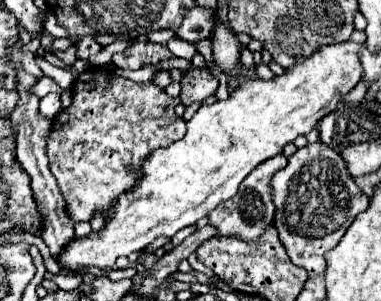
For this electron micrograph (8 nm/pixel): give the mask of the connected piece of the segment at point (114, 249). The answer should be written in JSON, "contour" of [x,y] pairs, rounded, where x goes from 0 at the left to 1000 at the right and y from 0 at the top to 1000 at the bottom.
{"contour":[[[921,133],[890,140],[890,146],[858,146],[843,153],[827,179],[785,206],[780,219],[764,219],[748,233],[743,252],[717,252],[711,266],[638,266],[627,286],[601,312],[596,332],[564,339],[564,346],[533,346],[517,379],[491,405],[491,445],[438,485],[407,498],[375,545],[375,591],[365,611],[344,631],[333,631],[307,671],[297,698],[297,724],[281,731],[276,757],[255,777],[234,777],[228,791],[197,791],[181,804],[181,817],[160,844],[160,877],[176,884],[186,904],[197,890],[218,884],[249,884],[260,897],[286,897],[307,850],[339,850],[349,837],[370,837],[386,824],[407,791],[417,784],[454,784],[475,757],[517,744],[517,731],[549,718],[554,698],[564,698],[580,671],[612,658],[627,631],[627,611],[638,591],[669,565],[675,545],[738,512],[743,485],[764,478],[780,452],[811,445],[848,385],[874,372],[895,326],[932,292],[932,279],[953,259],[948,252],[948,206],[942,179],[958,153],[932,146]]]}

